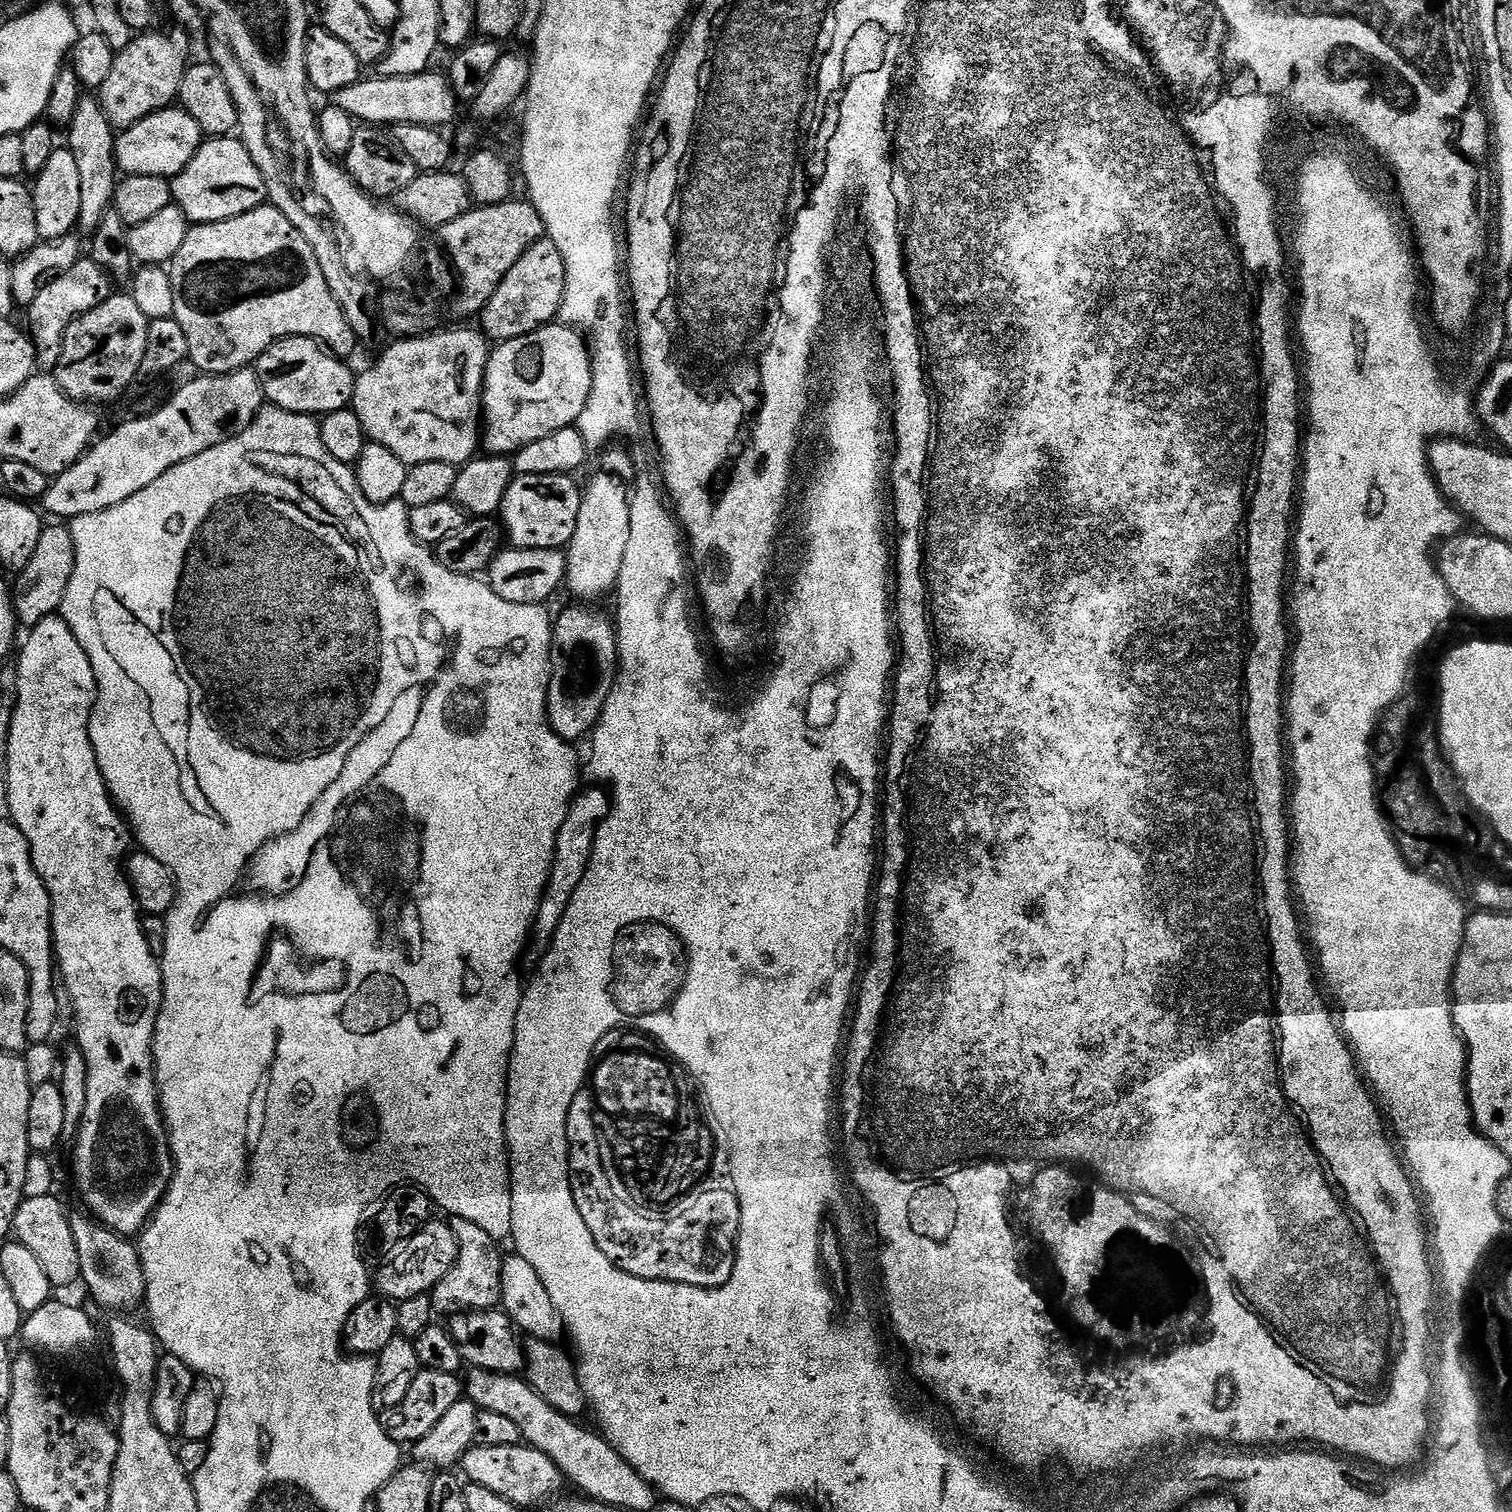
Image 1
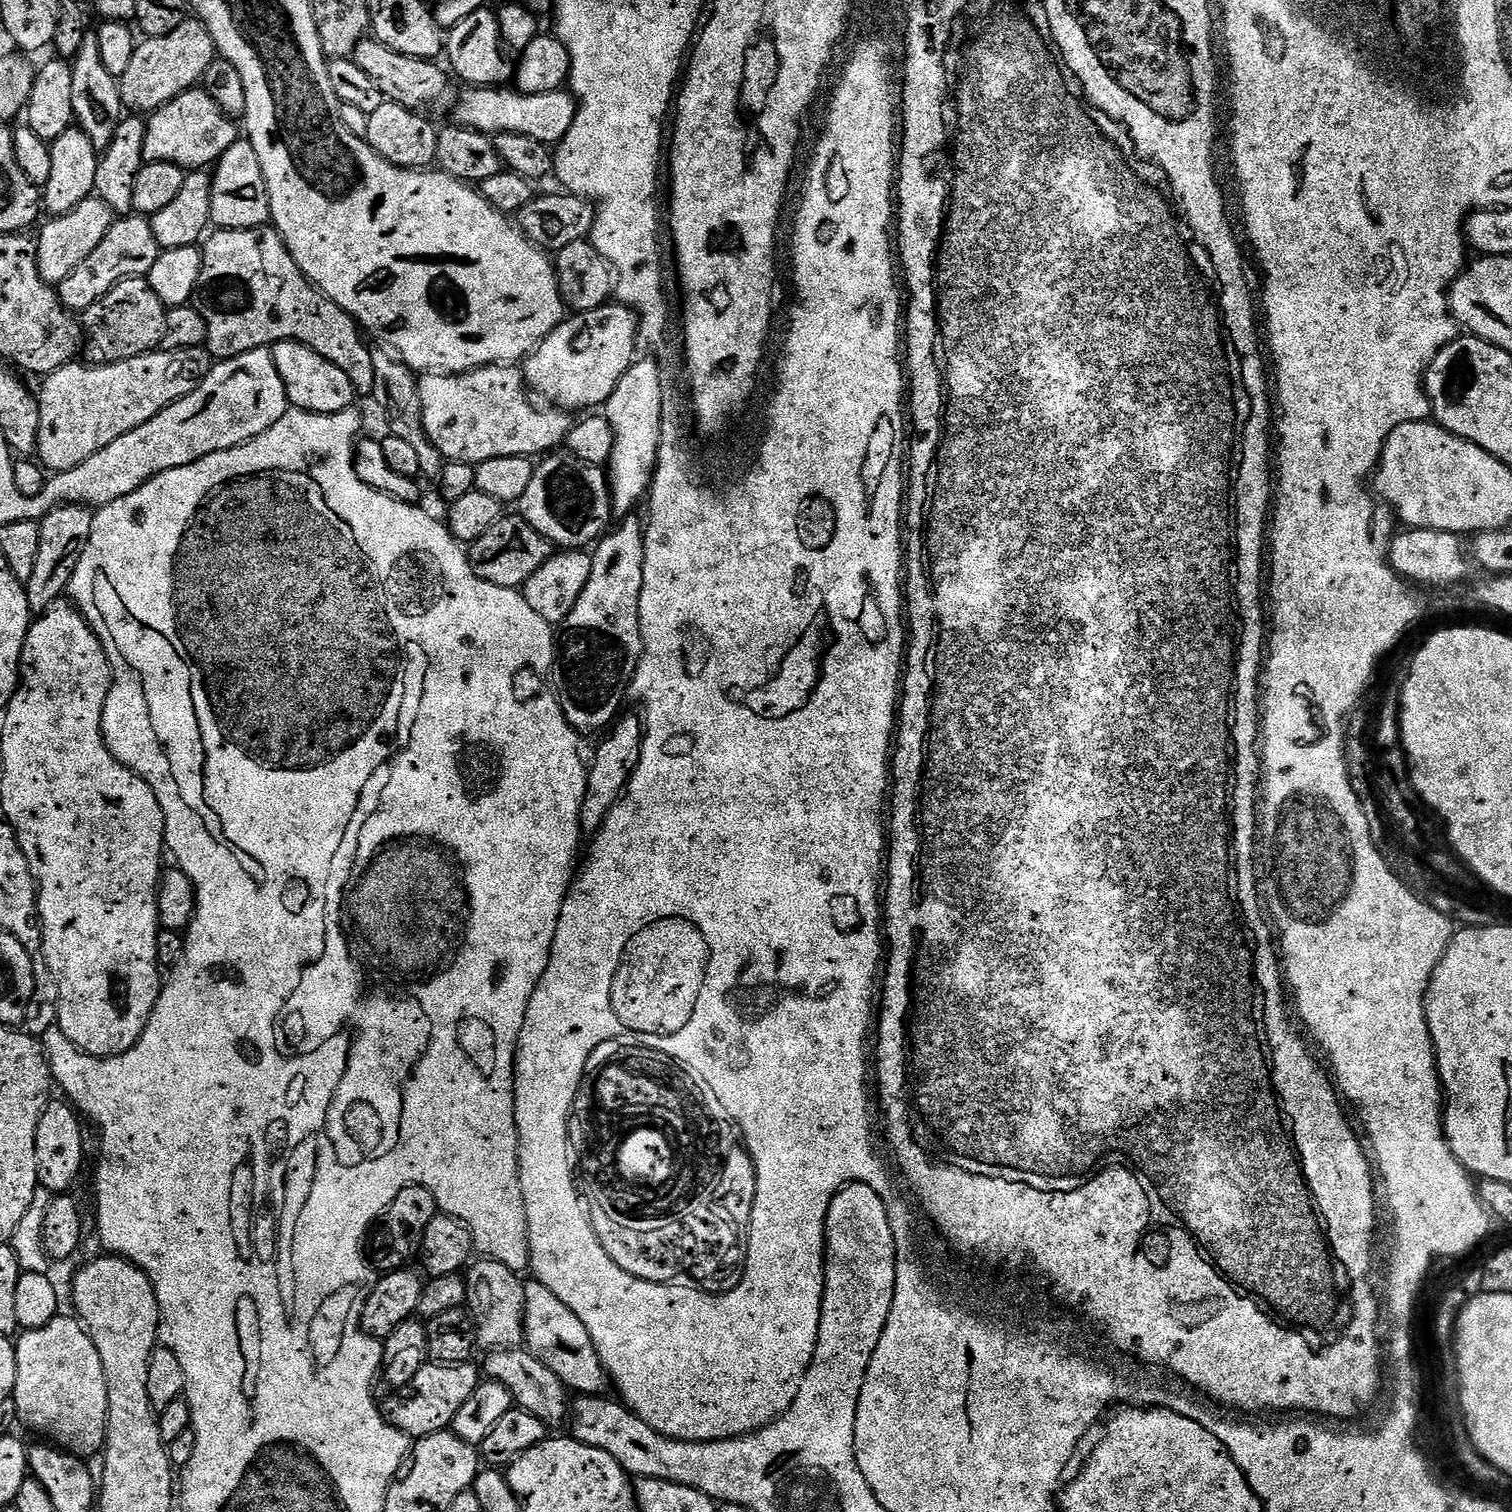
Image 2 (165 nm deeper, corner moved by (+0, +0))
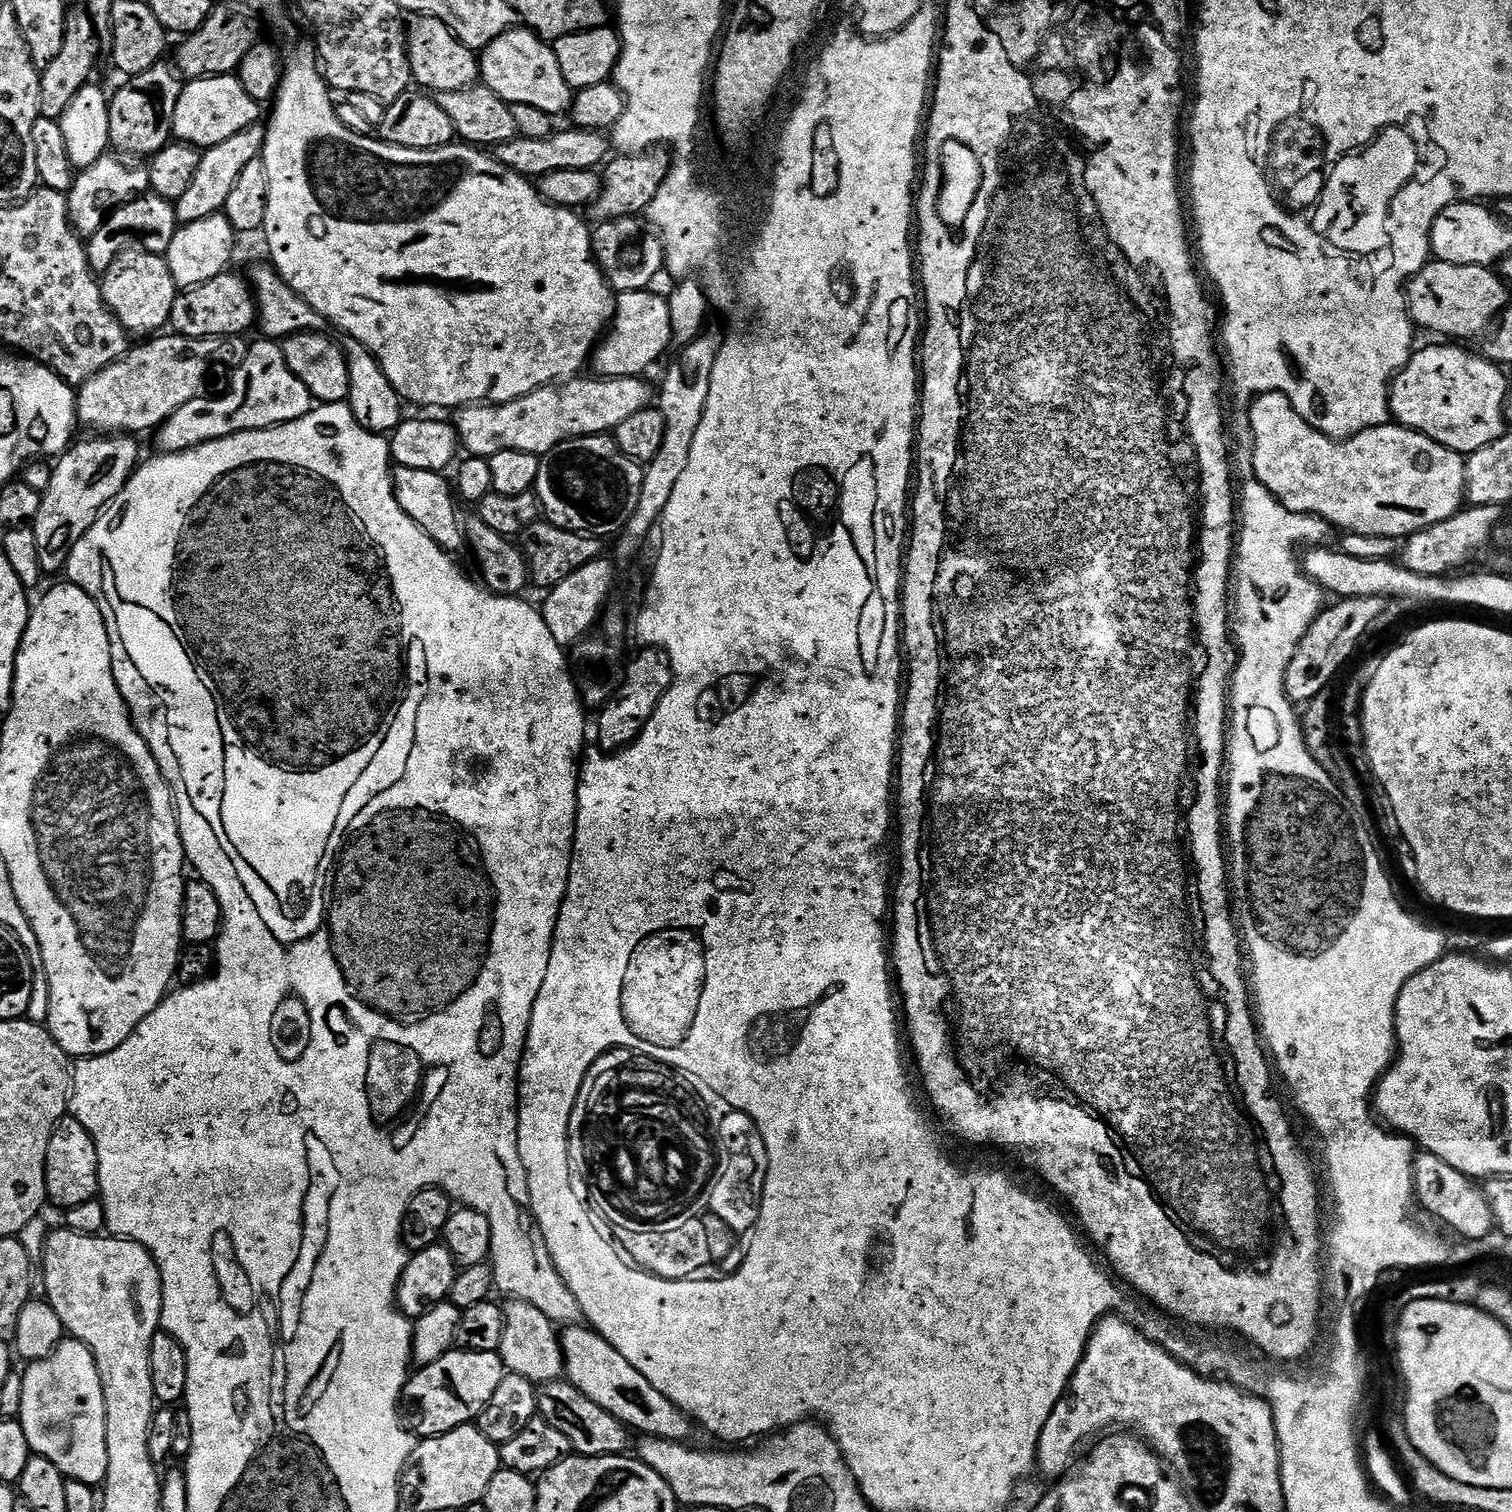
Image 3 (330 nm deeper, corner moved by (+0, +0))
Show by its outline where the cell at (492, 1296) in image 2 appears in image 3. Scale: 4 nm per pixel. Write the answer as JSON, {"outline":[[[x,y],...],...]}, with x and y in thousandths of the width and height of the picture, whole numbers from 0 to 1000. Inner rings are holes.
{"outline":[[[337,859],[335,862],[333,863],[335,880],[330,893],[334,905],[345,909],[345,911],[355,917],[371,912],[373,910],[373,896],[368,876],[361,872],[356,864],[351,864],[351,861]]]}

